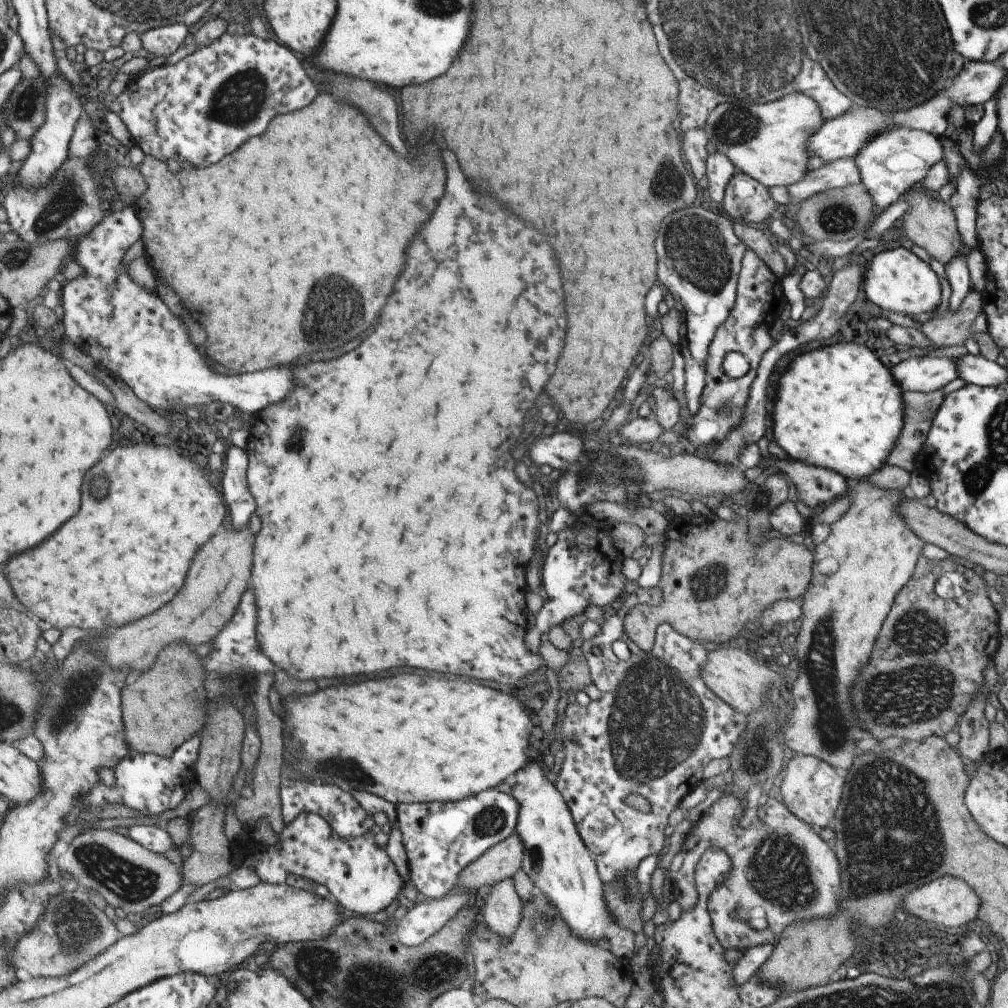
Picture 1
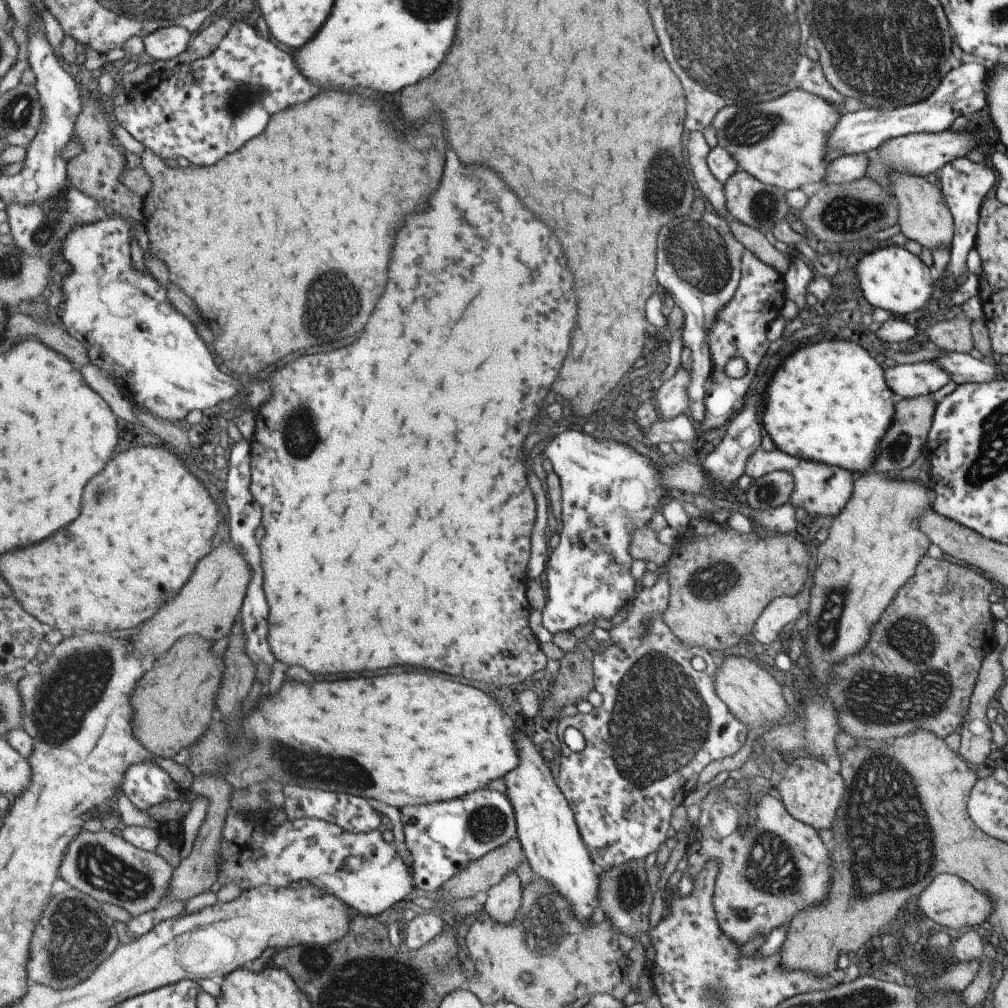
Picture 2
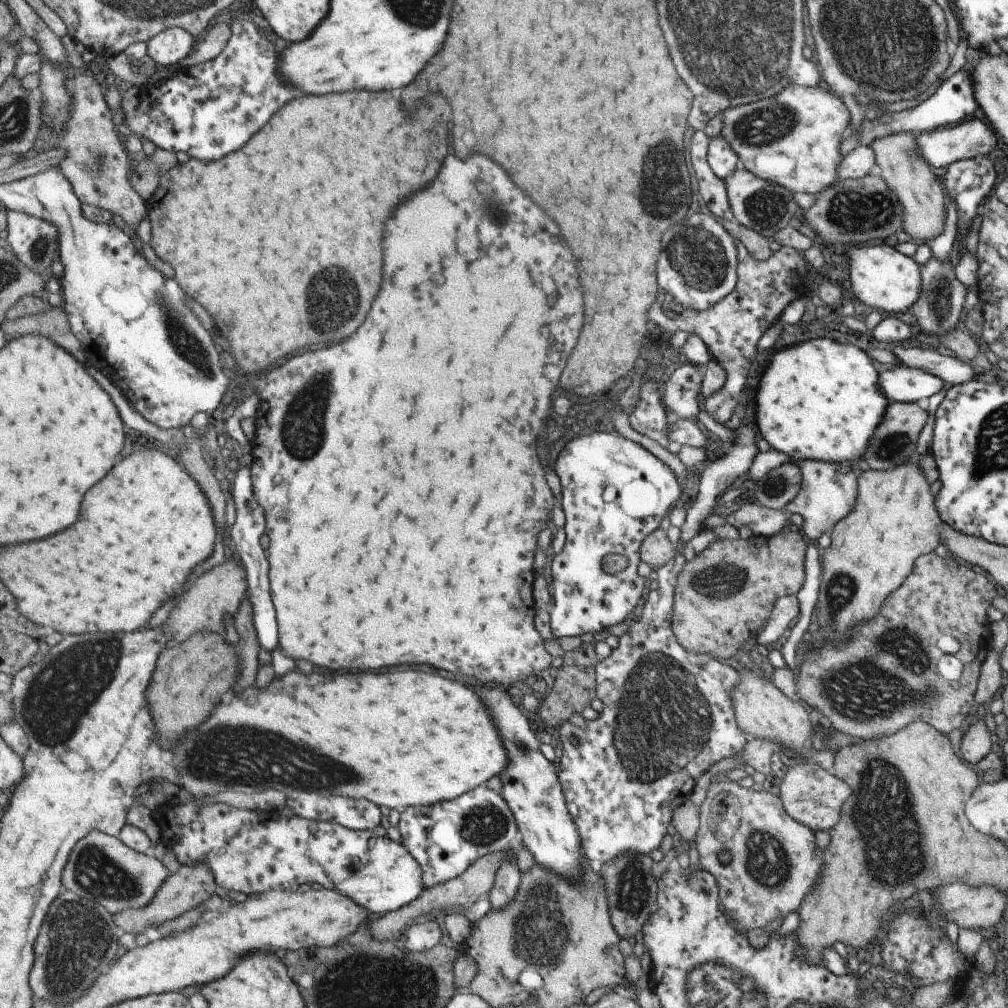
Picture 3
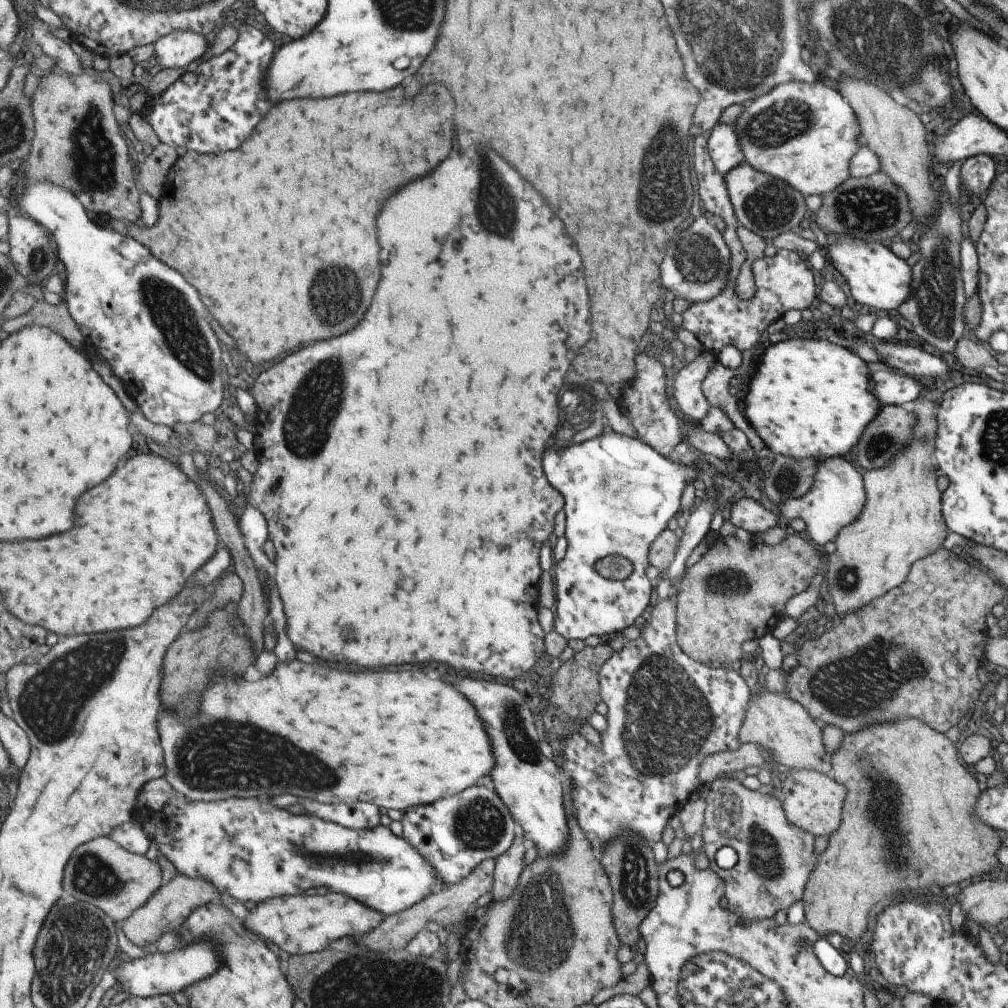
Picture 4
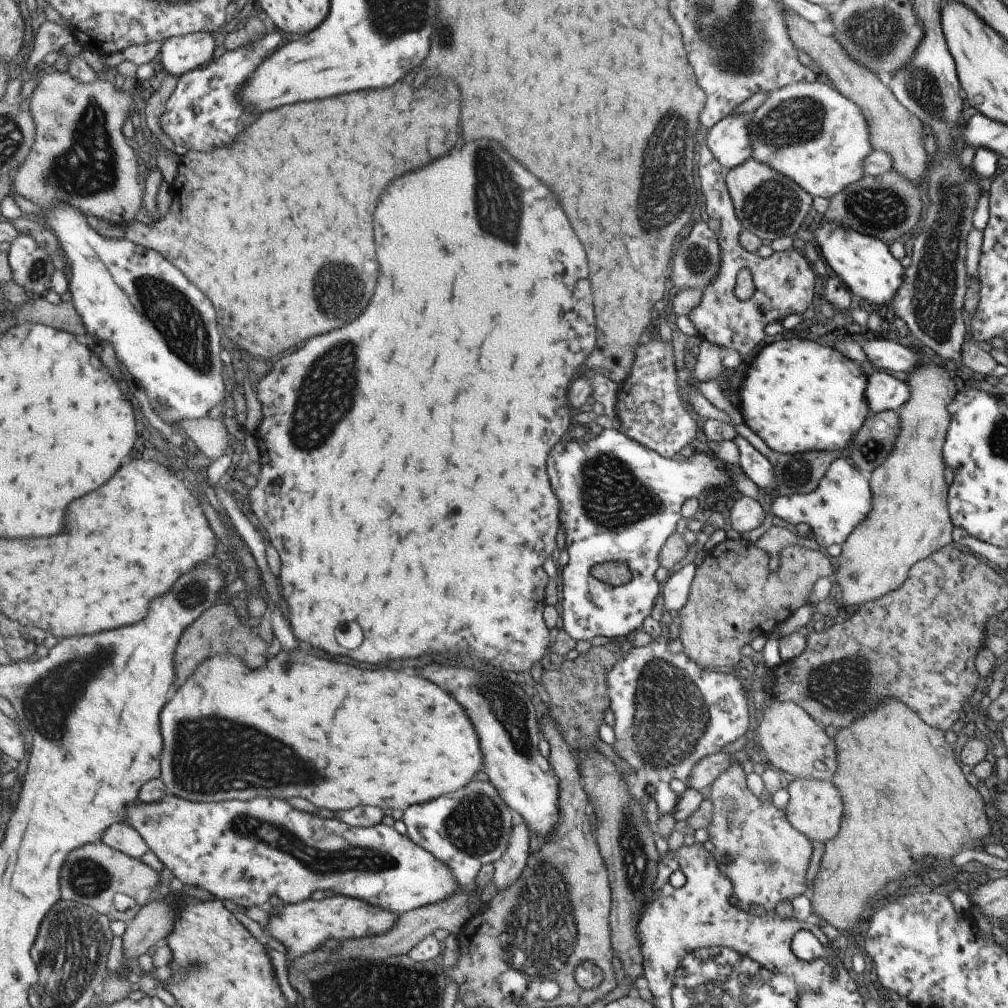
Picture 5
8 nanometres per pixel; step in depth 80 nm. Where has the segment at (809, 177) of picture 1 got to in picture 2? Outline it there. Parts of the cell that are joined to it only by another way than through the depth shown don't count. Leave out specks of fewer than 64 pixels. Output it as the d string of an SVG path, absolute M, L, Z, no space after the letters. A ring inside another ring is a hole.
M867 153L846 154L835 158L829 162L824 180L819 185L850 183L865 176L869 155Z

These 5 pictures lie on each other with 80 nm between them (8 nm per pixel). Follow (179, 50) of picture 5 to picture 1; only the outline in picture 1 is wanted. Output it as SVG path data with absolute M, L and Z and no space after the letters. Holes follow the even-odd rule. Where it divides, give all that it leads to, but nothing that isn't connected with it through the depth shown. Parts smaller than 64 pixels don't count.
M173 21L169 25L147 31L142 37L144 48L155 56L171 56L181 46L185 46L185 38L189 27L181 21Z

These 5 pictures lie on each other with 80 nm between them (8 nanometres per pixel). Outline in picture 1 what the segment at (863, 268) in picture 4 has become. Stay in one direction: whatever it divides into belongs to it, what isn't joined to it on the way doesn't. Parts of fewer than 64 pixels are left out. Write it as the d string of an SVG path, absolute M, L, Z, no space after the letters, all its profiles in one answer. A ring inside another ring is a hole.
M906 243L889 250L882 247L875 250L862 271L863 292L867 300L883 310L901 312L913 318L917 314L935 310L940 303L937 275L927 263L911 253Z

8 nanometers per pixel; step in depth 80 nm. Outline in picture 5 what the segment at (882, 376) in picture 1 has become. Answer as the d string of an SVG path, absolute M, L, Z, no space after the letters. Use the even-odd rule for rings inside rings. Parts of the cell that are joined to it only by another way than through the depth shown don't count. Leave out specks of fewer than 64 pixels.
M799 338L779 340L776 342L771 342L763 347L762 350L758 352L751 360L744 377L738 385L739 388L737 389L737 396L740 406L738 410L745 426L759 436L759 438L761 438L761 440L763 440L763 442L777 454L793 454L810 450L832 450L839 452L842 448L851 443L852 436L857 432L857 430L859 430L859 428L861 428L861 425L864 424L864 420L870 414L867 403L864 399L866 382L867 376L861 372L859 369L859 364L845 356L842 356L831 346L819 345L815 342Z

